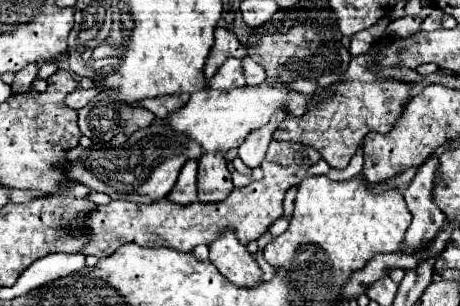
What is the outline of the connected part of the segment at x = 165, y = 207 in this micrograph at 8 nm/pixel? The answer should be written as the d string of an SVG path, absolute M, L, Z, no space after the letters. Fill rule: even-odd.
M273 141L267 149L267 155L261 163L265 177L253 181L249 187L233 189L231 195L221 203L191 203L175 205L167 199L155 203L131 203L131 201L111 201L93 209L95 213L87 215L83 227L91 233L91 239L83 245L83 255L95 255L99 259L115 253L125 243L137 243L141 247L169 247L177 251L191 253L197 245L211 245L221 231L231 229L241 245L257 241L273 221L283 217L283 199L289 187L295 187L307 175L305 171L317 163L321 155L309 145L299 143L279 143Z

